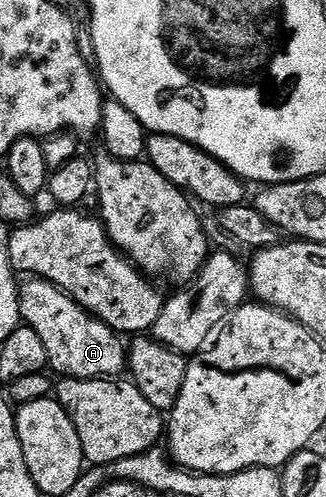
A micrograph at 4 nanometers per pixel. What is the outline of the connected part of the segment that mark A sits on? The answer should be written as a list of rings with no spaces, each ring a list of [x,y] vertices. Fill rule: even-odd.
[[[32,278],[31,280],[19,287],[18,293],[20,295],[20,317],[23,325],[28,326],[34,332],[38,332],[38,337],[42,339],[42,345],[46,348],[46,356],[48,357],[48,365],[54,371],[57,370],[57,375],[65,378],[111,378],[113,380],[119,379],[121,375],[125,373],[128,356],[126,353],[126,342],[121,335],[117,334],[115,330],[111,330],[105,322],[99,322],[92,314],[86,313],[78,303],[73,300],[69,294],[65,294],[64,291],[58,289],[53,282],[46,282],[43,278]]]

